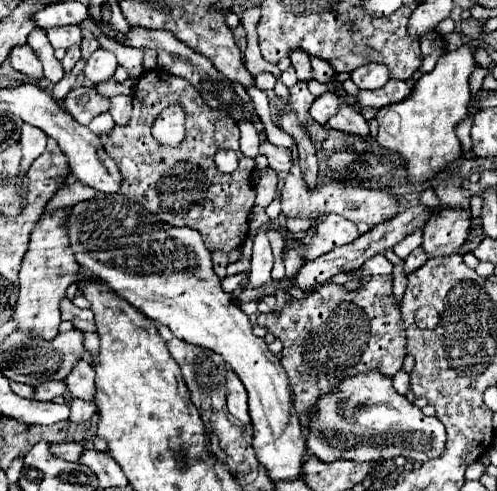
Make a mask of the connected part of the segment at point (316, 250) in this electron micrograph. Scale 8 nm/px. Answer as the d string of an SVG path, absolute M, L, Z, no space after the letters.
M317 215L319 219L315 221L315 237L309 243L309 251L305 255L305 259L317 259L319 255L351 243L353 239L357 239L359 231L355 227L355 223L339 217L339 215Z

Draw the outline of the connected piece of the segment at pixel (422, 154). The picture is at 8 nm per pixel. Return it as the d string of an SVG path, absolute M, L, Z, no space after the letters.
M461 45L455 51L447 51L435 63L433 71L423 73L413 85L413 91L401 103L381 107L377 111L379 135L377 141L391 151L401 153L405 159L409 181L421 183L433 177L437 171L461 157L461 143L455 135L455 125L465 119L471 103L469 77L475 71L475 45Z

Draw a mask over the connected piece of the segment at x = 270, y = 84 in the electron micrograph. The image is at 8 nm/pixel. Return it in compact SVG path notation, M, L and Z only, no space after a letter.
M261 73L261 75L257 75L255 77L255 85L259 87L259 89L263 89L263 91L271 91L273 87L275 87L275 75L271 75L271 73Z

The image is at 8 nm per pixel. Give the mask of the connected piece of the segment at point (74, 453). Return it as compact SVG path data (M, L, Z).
M69 441L69 443L59 443L59 445L51 445L51 453L65 459L65 461L79 461L81 451L85 449L83 443L79 441Z

